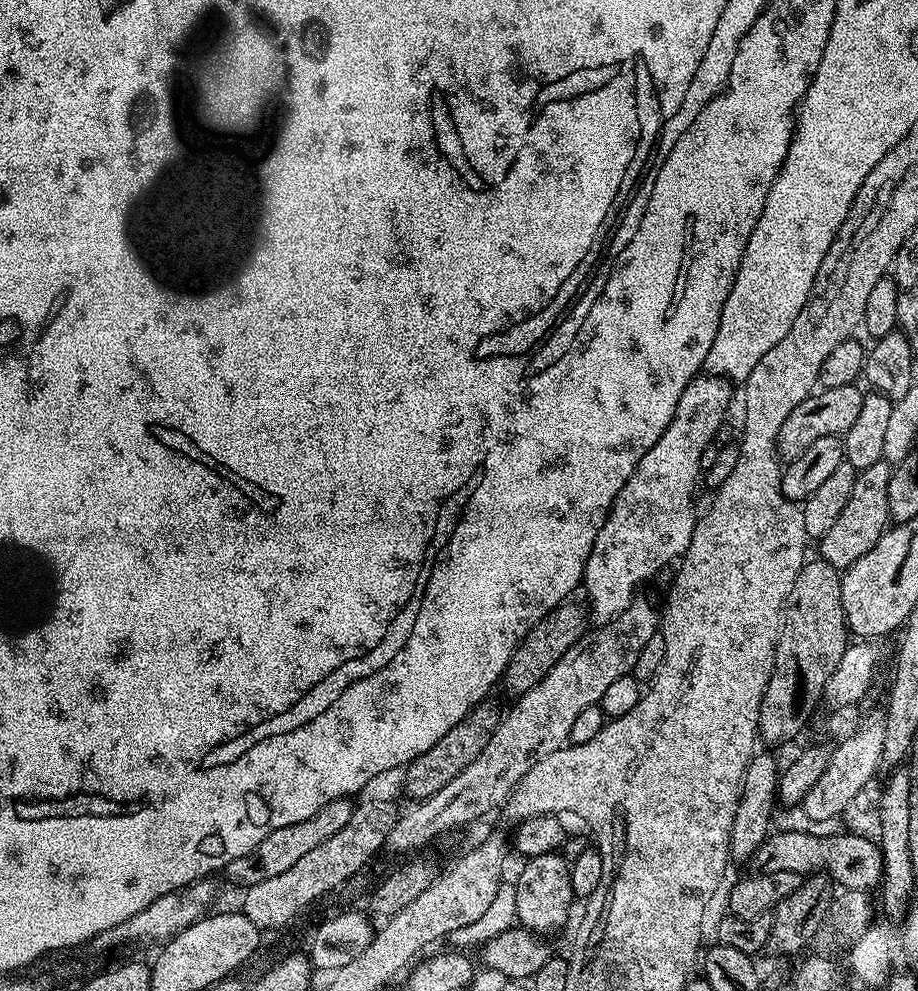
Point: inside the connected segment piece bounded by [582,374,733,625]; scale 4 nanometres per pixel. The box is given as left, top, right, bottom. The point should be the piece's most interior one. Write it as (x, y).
(650, 524)

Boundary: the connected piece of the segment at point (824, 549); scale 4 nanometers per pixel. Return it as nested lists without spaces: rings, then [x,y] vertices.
[[[884,460],[874,462],[874,466],[866,466],[856,473],[854,490],[850,490],[850,502],[846,502],[846,510],[834,521],[834,526],[819,537],[819,559],[825,560],[839,570],[848,568],[858,558],[862,558],[882,538],[882,534],[890,524],[890,474],[892,468]]]

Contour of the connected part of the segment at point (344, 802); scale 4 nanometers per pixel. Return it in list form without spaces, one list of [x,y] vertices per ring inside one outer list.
[[[348,798],[326,802],[326,806],[322,806],[318,814],[306,818],[306,822],[294,822],[294,826],[282,826],[282,830],[274,830],[266,834],[266,838],[262,838],[262,842],[258,842],[258,846],[254,846],[250,854],[242,858],[234,858],[234,862],[227,864],[222,869],[223,875],[228,875],[229,882],[237,884],[237,889],[243,890],[283,874],[286,870],[290,870],[290,866],[297,864],[305,854],[310,854],[310,850],[334,838],[334,834],[338,834],[338,830],[342,830],[342,826],[350,822],[353,807],[353,801]]]

